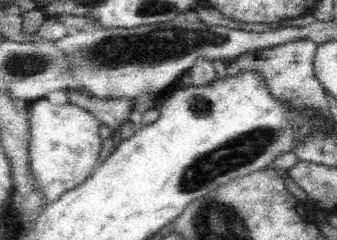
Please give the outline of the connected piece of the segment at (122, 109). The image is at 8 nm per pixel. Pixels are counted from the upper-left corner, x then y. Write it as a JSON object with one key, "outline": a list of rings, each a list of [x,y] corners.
{"outline":[[[65,90],[69,103],[93,114],[102,126],[109,127],[113,137],[118,140],[117,131],[128,120],[132,111],[133,98],[99,99],[85,95],[78,90]]]}

